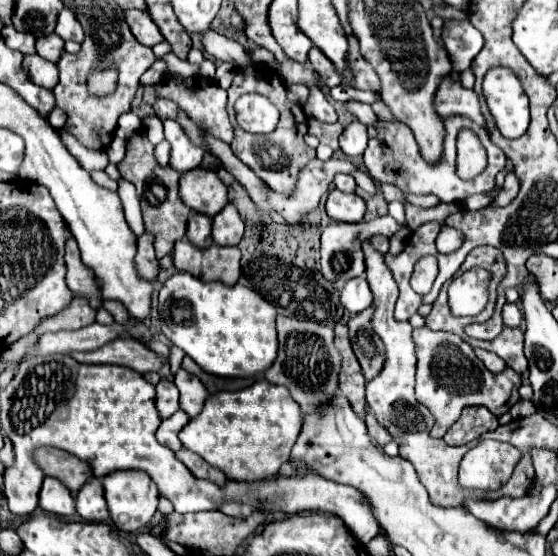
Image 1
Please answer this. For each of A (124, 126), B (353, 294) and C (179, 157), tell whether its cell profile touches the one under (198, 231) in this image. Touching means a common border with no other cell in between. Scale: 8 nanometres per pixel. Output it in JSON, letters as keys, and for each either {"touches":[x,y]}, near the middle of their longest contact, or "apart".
{"A":"apart","B":"apart","C":"apart"}

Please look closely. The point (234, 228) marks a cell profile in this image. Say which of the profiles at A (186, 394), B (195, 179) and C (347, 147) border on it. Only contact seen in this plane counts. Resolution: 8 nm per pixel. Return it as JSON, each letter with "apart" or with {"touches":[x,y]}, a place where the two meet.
{"A":"apart","B":{"touches":[220,209]},"C":"apart"}

